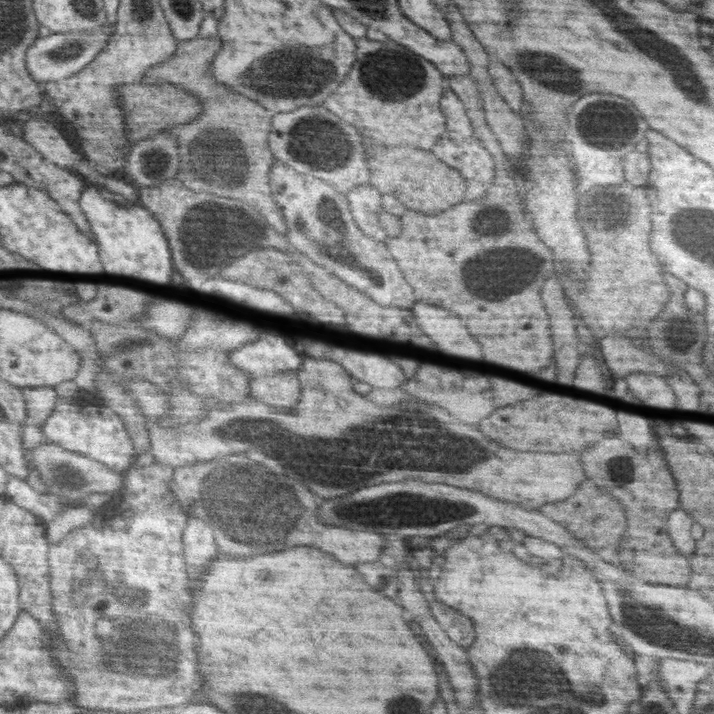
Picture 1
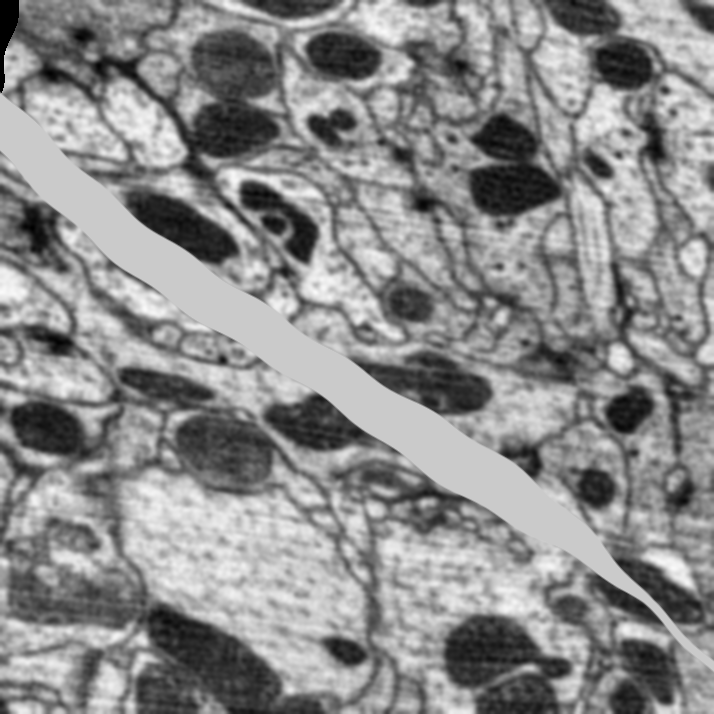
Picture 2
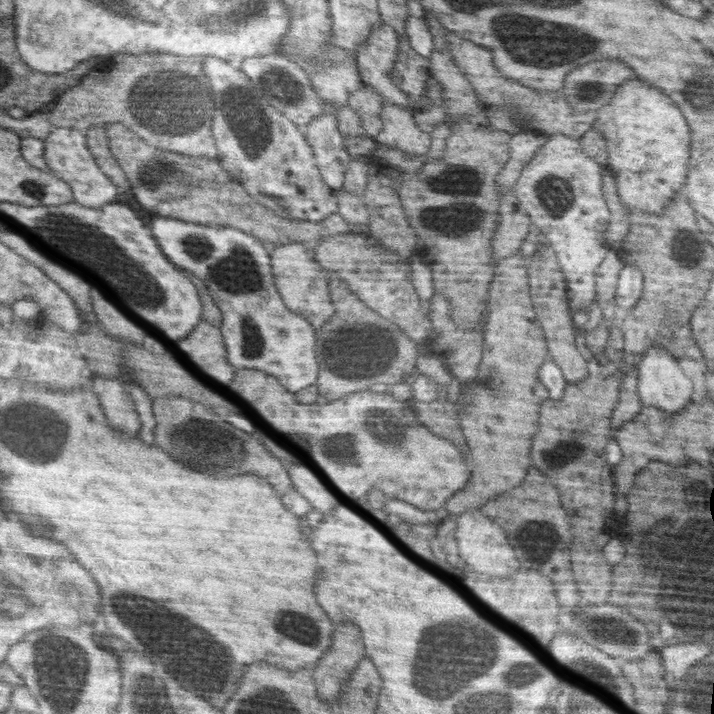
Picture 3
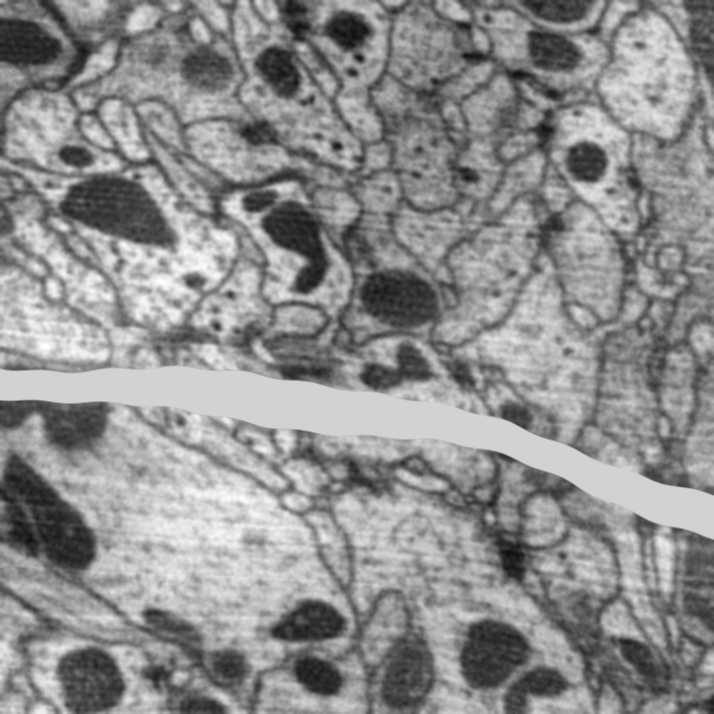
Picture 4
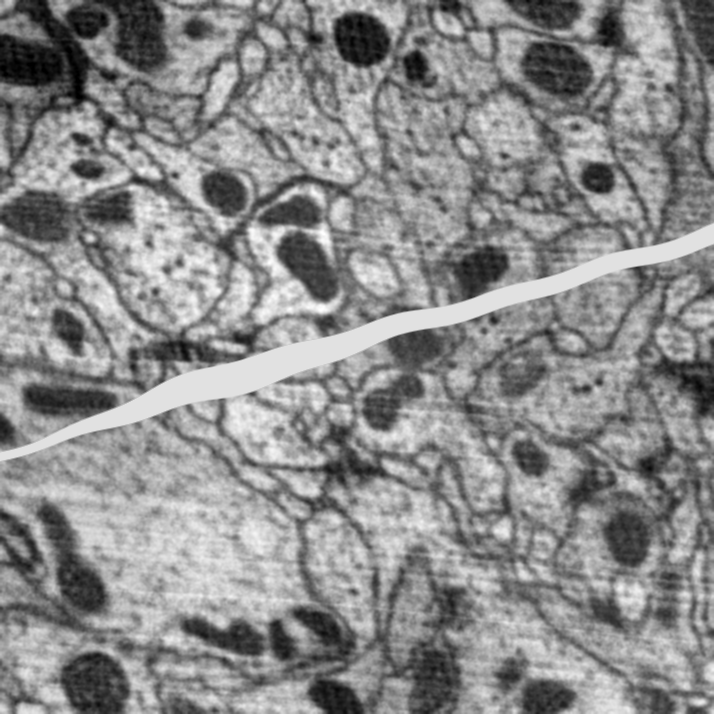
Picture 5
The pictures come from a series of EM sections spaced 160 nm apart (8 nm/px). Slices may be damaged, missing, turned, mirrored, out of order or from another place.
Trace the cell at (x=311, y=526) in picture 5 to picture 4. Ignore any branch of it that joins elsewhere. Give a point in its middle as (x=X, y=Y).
(x=336, y=551)

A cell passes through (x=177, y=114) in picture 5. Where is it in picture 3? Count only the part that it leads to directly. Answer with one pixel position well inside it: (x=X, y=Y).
(x=163, y=97)

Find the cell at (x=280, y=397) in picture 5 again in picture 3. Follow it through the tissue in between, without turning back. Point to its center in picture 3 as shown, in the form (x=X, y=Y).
(x=260, y=333)

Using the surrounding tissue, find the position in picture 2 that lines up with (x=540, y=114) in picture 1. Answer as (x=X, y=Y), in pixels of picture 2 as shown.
(x=560, y=44)

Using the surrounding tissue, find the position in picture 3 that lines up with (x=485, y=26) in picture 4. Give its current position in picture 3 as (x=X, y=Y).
(x=455, y=70)

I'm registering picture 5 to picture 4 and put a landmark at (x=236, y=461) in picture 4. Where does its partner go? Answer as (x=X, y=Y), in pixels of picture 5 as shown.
(x=252, y=473)

